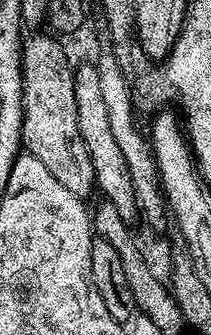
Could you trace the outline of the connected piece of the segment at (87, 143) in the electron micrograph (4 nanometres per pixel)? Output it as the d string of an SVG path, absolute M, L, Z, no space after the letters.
M82 64L74 72L74 95L76 96L76 120L80 124L80 134L84 146L88 148L88 156L92 156L92 168L97 189L103 192L105 201L116 208L120 220L131 224L139 221L140 215L136 204L136 193L132 188L132 179L128 172L127 161L124 158L116 139L112 136L111 125L108 122L108 107L104 104L103 93L100 92L99 75L94 64Z

